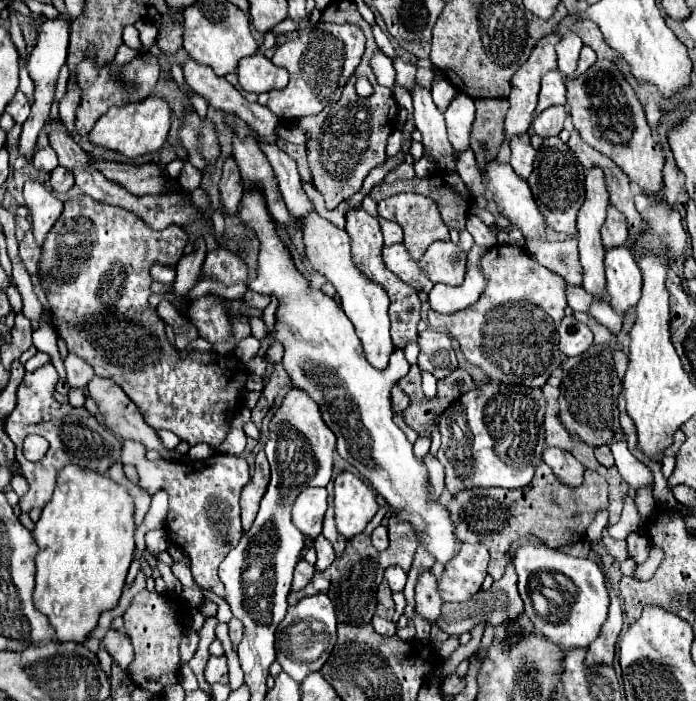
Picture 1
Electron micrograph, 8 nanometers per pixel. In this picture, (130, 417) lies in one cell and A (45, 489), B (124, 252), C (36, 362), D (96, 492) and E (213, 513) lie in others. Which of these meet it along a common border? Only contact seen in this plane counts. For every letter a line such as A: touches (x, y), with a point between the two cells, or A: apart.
A: touches (115, 434)
B: touches (129, 399)
C: apart
D: apart
E: touches (138, 442)

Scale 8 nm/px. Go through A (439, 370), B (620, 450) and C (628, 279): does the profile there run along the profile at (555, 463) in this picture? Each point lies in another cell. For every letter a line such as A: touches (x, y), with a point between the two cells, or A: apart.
A: apart
B: apart
C: apart

